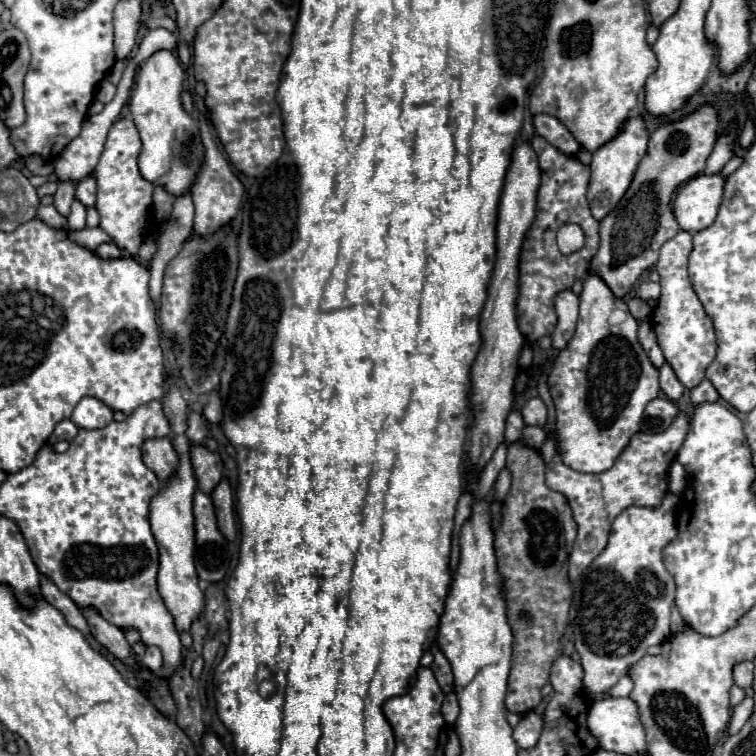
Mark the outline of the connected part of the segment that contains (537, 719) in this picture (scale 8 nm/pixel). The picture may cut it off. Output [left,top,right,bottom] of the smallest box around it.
[514,710,544,748]

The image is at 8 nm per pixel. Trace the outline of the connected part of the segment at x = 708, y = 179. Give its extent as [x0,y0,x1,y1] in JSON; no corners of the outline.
[674,174,726,232]

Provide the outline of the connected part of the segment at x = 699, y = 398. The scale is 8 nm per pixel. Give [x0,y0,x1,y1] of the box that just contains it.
[690,380,720,404]

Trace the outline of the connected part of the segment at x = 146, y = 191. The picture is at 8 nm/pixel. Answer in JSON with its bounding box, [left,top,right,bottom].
[94,118,158,256]

